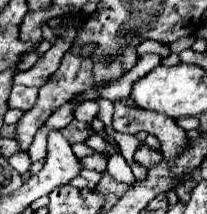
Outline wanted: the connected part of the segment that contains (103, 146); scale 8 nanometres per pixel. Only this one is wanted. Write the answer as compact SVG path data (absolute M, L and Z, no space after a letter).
M93 134L91 135L85 143L94 149L97 152L105 152L108 155L113 155L113 153L116 153L119 151L118 147L113 147L104 137L102 137L99 134Z

